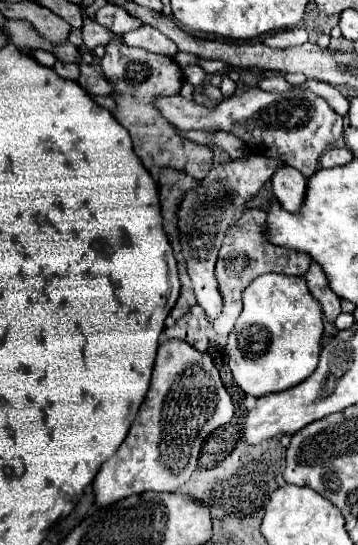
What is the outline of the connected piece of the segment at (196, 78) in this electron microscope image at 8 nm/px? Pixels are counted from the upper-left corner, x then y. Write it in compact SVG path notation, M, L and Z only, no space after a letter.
M188 66L188 68L184 68L184 76L194 86L200 86L200 84L206 82L206 72L200 66Z

